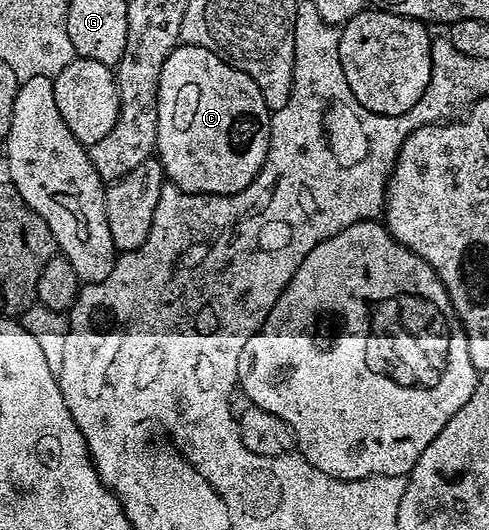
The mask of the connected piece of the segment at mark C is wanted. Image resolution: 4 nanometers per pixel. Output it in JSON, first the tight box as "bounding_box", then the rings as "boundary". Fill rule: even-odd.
{"bounding_box":[155,44,272,194],"boundary":[[[186,44],[176,46],[174,52],[165,60],[165,68],[161,68],[159,95],[157,96],[157,144],[155,149],[159,162],[163,166],[163,173],[169,179],[170,185],[179,186],[187,194],[236,194],[241,192],[259,175],[259,169],[267,159],[272,113],[261,96],[261,88],[257,88],[255,81],[246,72],[238,70],[230,62],[226,62],[225,59],[217,57],[213,52],[200,46]]]}

